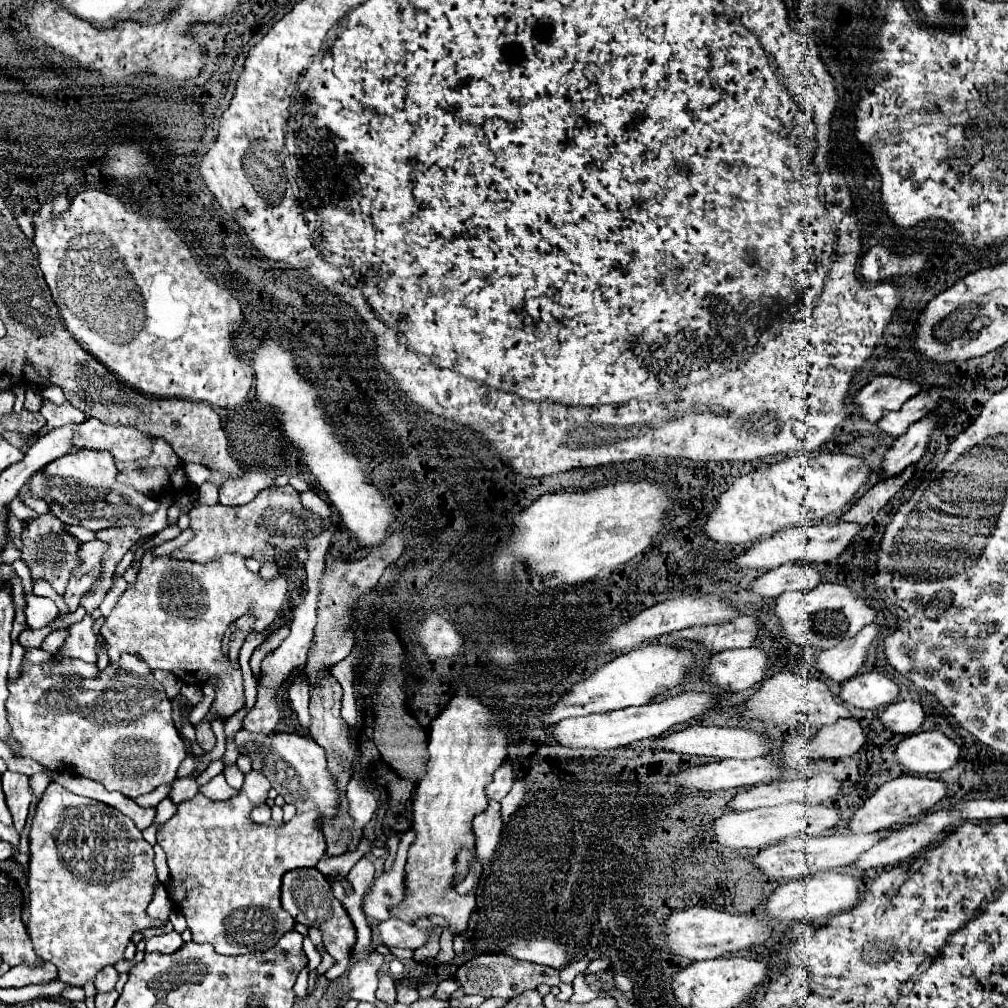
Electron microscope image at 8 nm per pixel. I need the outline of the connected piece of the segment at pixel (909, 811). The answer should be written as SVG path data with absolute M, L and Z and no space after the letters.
M902 775L896 777L882 787L876 789L876 793L866 799L866 803L856 811L852 817L848 829L858 833L872 833L872 831L882 831L882 829L892 829L894 825L906 825L906 819L916 819L922 813L930 811L944 795L946 795L948 785L942 779L928 779L928 777L916 777L916 775Z

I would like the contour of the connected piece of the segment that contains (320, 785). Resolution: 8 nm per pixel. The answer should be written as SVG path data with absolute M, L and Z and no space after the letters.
M240 729L234 735L234 743L240 751L240 755L248 755L252 761L252 769L260 771L272 785L272 789L278 791L278 795L284 797L286 803L296 805L298 811L318 809L320 811L320 825L322 817L334 817L336 807L336 787L334 779L326 771L326 757L324 749L316 745L316 741L306 739L302 735L294 733L252 733L248 729Z

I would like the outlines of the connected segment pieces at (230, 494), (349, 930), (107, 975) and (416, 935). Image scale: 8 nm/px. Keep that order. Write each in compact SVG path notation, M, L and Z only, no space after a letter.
M242 467L240 477L230 477L220 487L220 503L242 505L250 503L258 491L274 485L276 475L266 467Z
M294 869L282 877L282 907L294 917L296 923L304 923L308 927L320 927L326 951L336 959L332 969L324 973L328 981L338 979L350 969L352 947L356 943L356 927L346 911L346 907L332 895L328 879L316 869Z
M110 965L100 971L100 977L96 977L94 985L96 985L96 991L102 993L102 991L112 991L116 981L118 981L118 971L116 971L116 967Z
M388 919L378 925L378 937L386 947L410 947L418 949L426 945L432 937L432 929L418 929L414 925L406 925L400 919Z

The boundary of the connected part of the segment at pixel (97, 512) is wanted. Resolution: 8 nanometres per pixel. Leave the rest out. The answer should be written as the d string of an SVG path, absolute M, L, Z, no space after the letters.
M78 449L38 471L30 481L30 493L38 499L44 499L52 511L56 511L56 517L60 517L60 521L66 525L82 525L92 531L136 525L144 513L152 513L158 505L132 485L120 483L118 475L120 471L112 453Z

